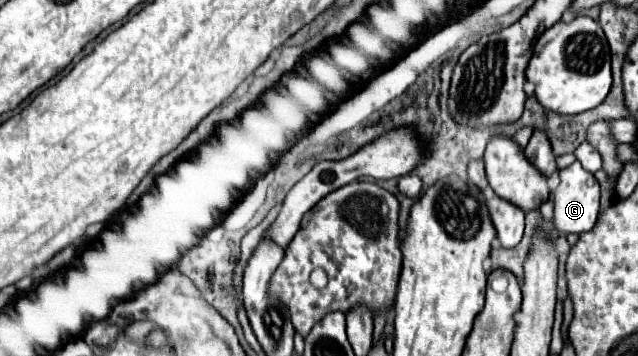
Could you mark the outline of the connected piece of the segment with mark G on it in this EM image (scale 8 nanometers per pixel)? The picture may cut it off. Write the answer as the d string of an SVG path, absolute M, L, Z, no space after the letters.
M578 161L560 171L560 183L552 189L550 197L554 203L554 227L560 233L584 233L596 225L596 217L600 211L600 185L592 173L582 169Z

